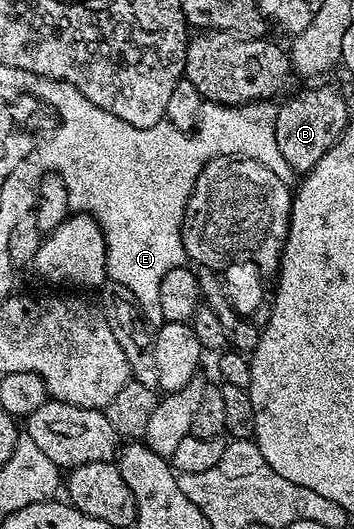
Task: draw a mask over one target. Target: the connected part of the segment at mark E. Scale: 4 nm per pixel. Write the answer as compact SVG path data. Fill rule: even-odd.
M51 89L45 91L48 101L60 108L60 113L64 115L64 126L61 128L61 135L57 135L57 139L53 139L53 143L42 154L35 154L27 160L27 165L30 171L40 176L43 169L41 162L45 159L45 165L50 172L58 175L68 173L69 171L78 171L83 173L83 177L87 177L87 185L89 187L89 215L92 215L95 222L101 226L101 232L105 238L107 245L107 275L110 280L114 279L121 287L126 287L130 291L128 294L131 296L132 302L139 308L140 314L143 316L146 324L153 323L152 325L160 325L165 322L163 317L163 309L159 306L159 285L163 285L163 277L167 277L167 273L171 273L171 269L176 267L186 266L187 256L185 254L185 246L183 245L183 237L181 236L181 222L185 219L185 210L187 209L187 201L193 192L195 181L199 177L199 173L209 163L218 157L229 157L234 154L233 151L233 131L253 131L253 151L251 157L255 161L259 161L259 165L267 165L267 169L271 169L271 173L275 173L275 177L289 181L294 178L295 173L291 169L291 165L287 165L287 161L283 157L283 153L279 149L279 140L275 137L275 117L277 116L278 104L273 101L258 101L256 103L244 103L242 107L225 107L221 103L206 102L201 109L201 118L195 128L190 133L189 131L181 131L178 127L174 127L168 121L156 123L154 127L136 127L122 119L114 119L113 116L107 113L107 109L99 109L99 105L95 105L78 91L72 89L57 89L61 91L52 91ZM113 127L113 151L109 151L109 130Z

